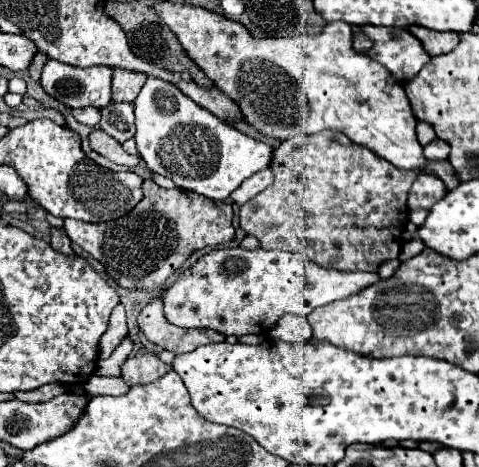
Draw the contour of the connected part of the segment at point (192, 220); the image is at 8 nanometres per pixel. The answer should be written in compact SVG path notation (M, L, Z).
M153 180L143 182L143 200L119 220L103 224L87 224L81 220L65 220L65 232L71 242L79 244L95 260L99 260L107 274L125 288L157 290L193 250L205 246L219 246L233 240L233 210L231 204L215 202L195 192L179 188L165 190Z

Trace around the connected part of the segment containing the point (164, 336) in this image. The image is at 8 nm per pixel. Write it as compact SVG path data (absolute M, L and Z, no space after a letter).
M155 298L149 306L145 306L137 322L143 334L153 344L159 344L165 350L171 350L173 354L185 354L209 342L225 342L225 336L215 330L199 330L199 328L187 330L187 328L177 328L169 324L167 318L163 316L161 298Z

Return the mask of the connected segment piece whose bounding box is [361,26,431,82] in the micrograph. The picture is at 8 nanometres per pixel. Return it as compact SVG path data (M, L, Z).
M363 26L361 30L375 42L369 56L395 74L399 82L413 78L431 58L409 30L383 26Z

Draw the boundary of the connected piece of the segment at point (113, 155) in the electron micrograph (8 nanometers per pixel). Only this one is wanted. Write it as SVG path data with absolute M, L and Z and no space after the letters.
M93 130L89 134L89 144L91 144L91 150L95 150L97 154L101 154L103 158L115 162L115 164L121 164L121 166L137 166L139 164L139 156L131 156L127 154L119 142L115 142L109 134L105 134L103 130Z

